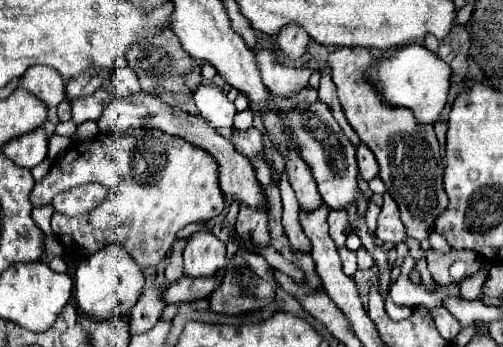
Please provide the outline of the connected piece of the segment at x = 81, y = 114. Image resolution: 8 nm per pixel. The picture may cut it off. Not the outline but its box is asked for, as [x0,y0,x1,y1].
[71,90,111,124]

